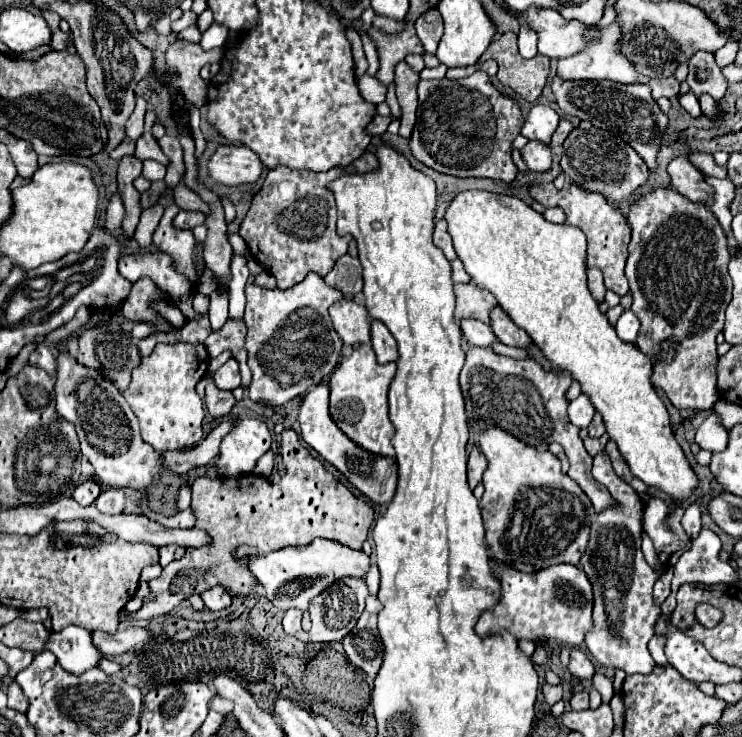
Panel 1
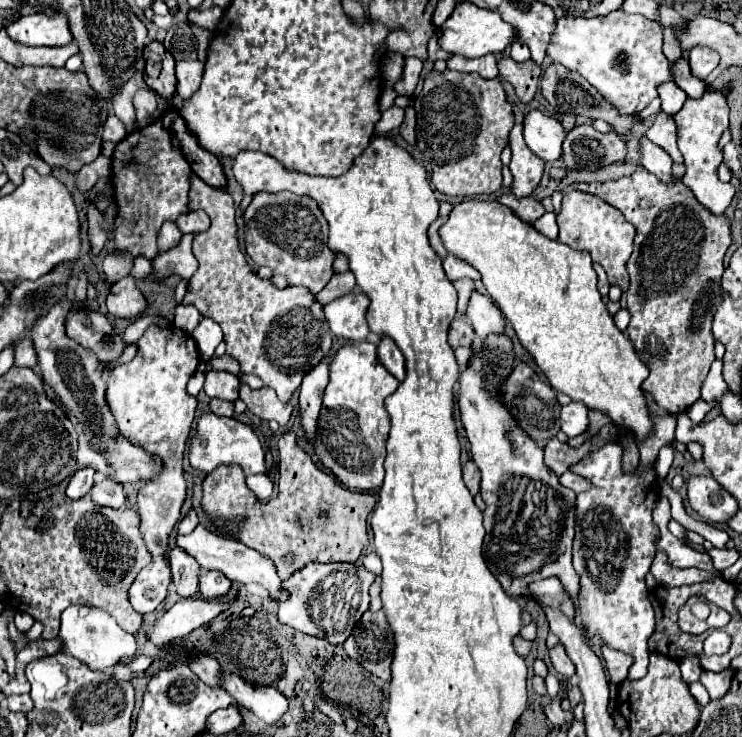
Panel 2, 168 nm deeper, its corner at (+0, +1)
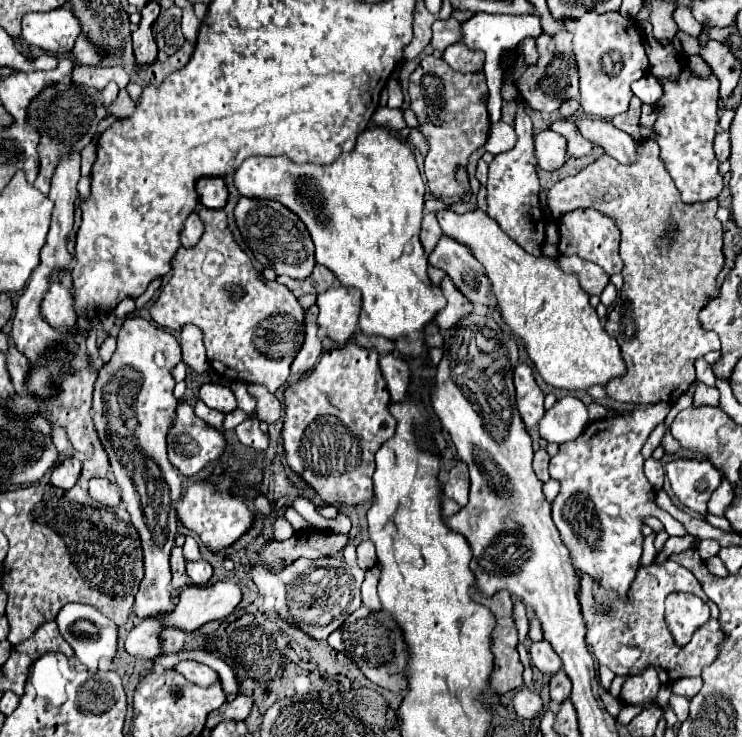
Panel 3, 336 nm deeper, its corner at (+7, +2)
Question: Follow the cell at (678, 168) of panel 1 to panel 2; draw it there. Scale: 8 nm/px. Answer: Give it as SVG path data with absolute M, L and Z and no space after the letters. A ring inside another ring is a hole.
M641 137L639 139L639 153L641 153L639 163L649 173L653 173L655 177L659 177L665 183L671 179L671 165L673 165L673 161L671 161L671 157L659 145L655 145L649 139Z

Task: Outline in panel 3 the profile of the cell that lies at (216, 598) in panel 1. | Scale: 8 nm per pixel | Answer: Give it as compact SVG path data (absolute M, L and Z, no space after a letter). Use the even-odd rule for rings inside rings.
M204 560L188 562L186 572L188 572L190 584L194 584L194 586L204 586L204 584L208 584L212 580L212 566L208 562L204 562Z

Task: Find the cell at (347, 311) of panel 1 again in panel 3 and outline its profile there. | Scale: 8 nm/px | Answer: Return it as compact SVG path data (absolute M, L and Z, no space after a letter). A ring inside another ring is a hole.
M334 284L326 292L318 294L316 304L320 308L318 326L326 328L328 338L340 346L352 340L354 332L358 330L358 314L362 308L360 290Z

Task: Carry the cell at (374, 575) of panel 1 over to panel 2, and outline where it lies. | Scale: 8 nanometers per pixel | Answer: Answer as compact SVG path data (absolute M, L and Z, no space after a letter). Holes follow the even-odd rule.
M369 553L363 557L363 567L375 575L381 575L381 559L375 553Z

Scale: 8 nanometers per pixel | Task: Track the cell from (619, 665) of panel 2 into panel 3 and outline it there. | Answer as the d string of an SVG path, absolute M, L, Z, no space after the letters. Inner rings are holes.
M666 562L666 564L652 564L646 568L638 568L636 574L636 582L632 584L632 590L628 592L628 602L616 602L616 598L612 598L612 602L608 602L608 598L604 598L604 594L600 594L600 586L596 586L592 582L592 578L588 578L588 574L580 574L582 578L582 586L580 586L580 602L582 602L582 610L584 610L584 620L588 626L588 634L586 634L586 642L592 648L594 656L598 658L600 666L608 666L614 674L638 674L644 666L648 664L656 664L656 669L663 685L669 682L676 682L678 678L684 676L700 676L702 670L706 666L710 666L716 656L720 654L720 644L726 640L724 630L720 628L718 622L718 606L710 604L712 610L712 618L706 626L702 626L702 630L696 630L696 634L692 636L692 642L688 642L686 646L678 646L670 634L670 630L666 628L664 622L664 598L672 592L692 592L696 596L700 596L702 600L708 598L700 586L700 582L696 580L696 576L686 570L684 566L676 564L676 562Z

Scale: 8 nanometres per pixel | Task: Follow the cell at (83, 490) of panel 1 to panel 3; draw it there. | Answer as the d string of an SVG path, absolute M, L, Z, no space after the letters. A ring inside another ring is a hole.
M68 458L68 460L64 460L60 466L54 468L50 482L52 482L54 486L62 488L62 490L70 490L70 488L78 482L80 472L82 472L80 460L78 460L78 458Z

